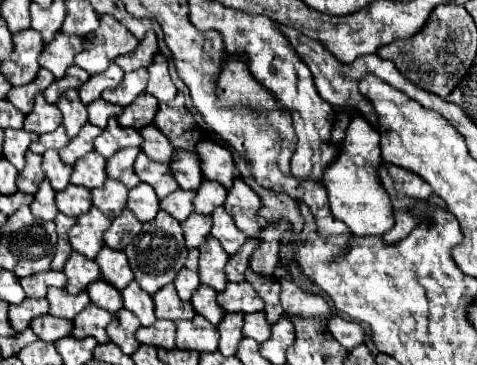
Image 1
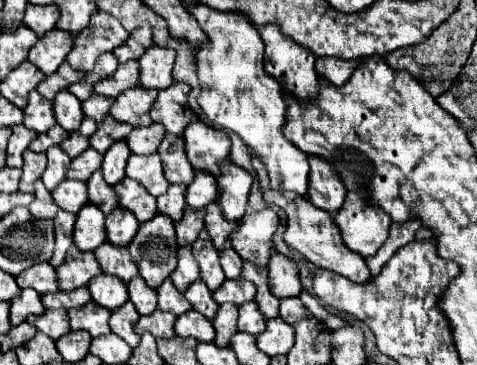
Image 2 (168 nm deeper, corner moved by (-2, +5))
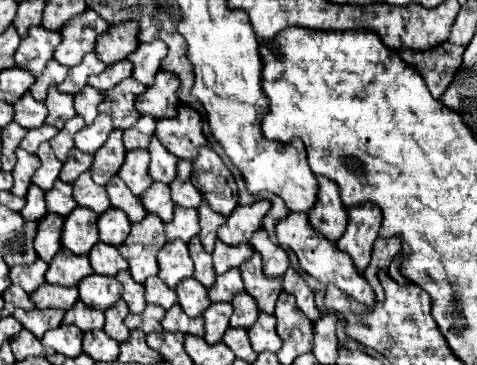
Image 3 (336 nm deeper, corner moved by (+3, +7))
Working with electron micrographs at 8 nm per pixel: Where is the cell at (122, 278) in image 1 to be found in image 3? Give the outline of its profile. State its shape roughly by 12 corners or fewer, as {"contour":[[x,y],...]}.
{"contour":[[98,242],[88,254],[96,274],[128,268],[116,246]]}

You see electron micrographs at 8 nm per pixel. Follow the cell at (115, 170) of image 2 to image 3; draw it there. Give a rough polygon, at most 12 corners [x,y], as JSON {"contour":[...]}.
{"contour":[[122,130],[108,136],[90,168],[104,186],[120,170],[126,148]]}

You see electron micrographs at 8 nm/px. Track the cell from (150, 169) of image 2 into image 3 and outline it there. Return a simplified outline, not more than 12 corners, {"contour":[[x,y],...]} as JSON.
{"contour":[[144,148],[128,150],[118,176],[134,196],[154,182],[150,156]]}

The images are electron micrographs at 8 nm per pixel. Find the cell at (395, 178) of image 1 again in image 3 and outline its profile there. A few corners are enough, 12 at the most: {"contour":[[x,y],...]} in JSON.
{"contour":[[376,238],[372,260],[364,272],[378,302],[384,290],[378,270],[388,270],[400,252],[400,240]]}

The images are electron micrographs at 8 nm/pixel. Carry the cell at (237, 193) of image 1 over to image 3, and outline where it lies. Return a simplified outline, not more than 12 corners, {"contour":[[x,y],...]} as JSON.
{"contour":[[210,146],[192,160],[192,184],[214,212],[238,206],[234,176]]}

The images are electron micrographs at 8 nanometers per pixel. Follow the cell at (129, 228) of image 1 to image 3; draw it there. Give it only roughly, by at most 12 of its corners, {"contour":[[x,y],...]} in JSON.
{"contour":[[118,208],[98,216],[102,242],[120,246],[130,220]]}

